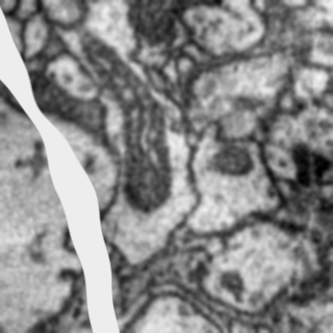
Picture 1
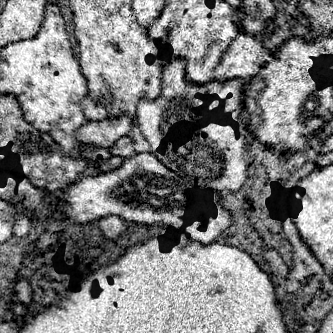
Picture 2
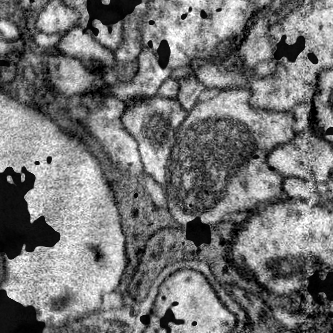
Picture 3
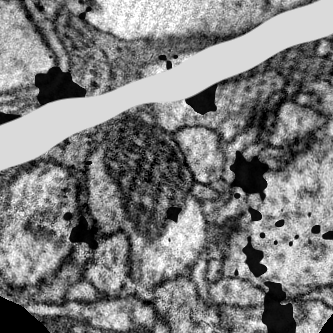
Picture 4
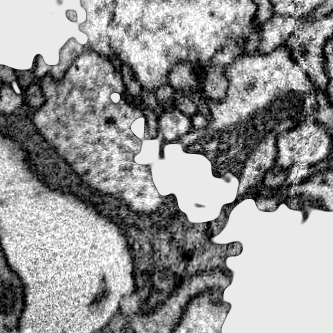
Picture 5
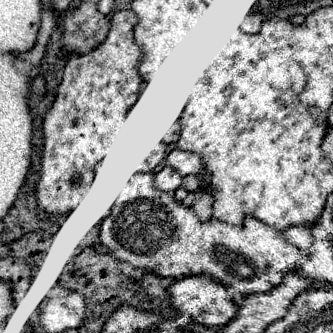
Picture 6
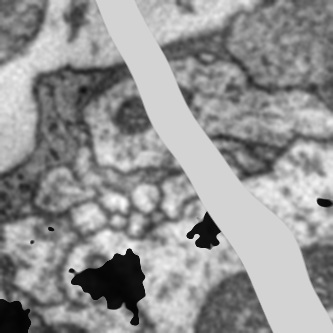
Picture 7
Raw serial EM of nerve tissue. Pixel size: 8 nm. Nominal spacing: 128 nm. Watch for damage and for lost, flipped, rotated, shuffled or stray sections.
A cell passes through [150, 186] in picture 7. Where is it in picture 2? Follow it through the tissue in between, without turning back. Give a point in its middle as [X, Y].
[144, 189]

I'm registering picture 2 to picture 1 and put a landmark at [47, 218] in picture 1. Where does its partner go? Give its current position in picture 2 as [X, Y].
[176, 266]

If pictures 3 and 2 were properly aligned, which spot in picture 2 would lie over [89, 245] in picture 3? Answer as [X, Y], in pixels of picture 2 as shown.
[228, 278]

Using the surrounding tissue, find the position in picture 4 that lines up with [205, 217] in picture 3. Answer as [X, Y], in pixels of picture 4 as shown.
[104, 149]

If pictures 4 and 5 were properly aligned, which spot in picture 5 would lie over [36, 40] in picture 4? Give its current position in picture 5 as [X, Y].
[178, 313]

